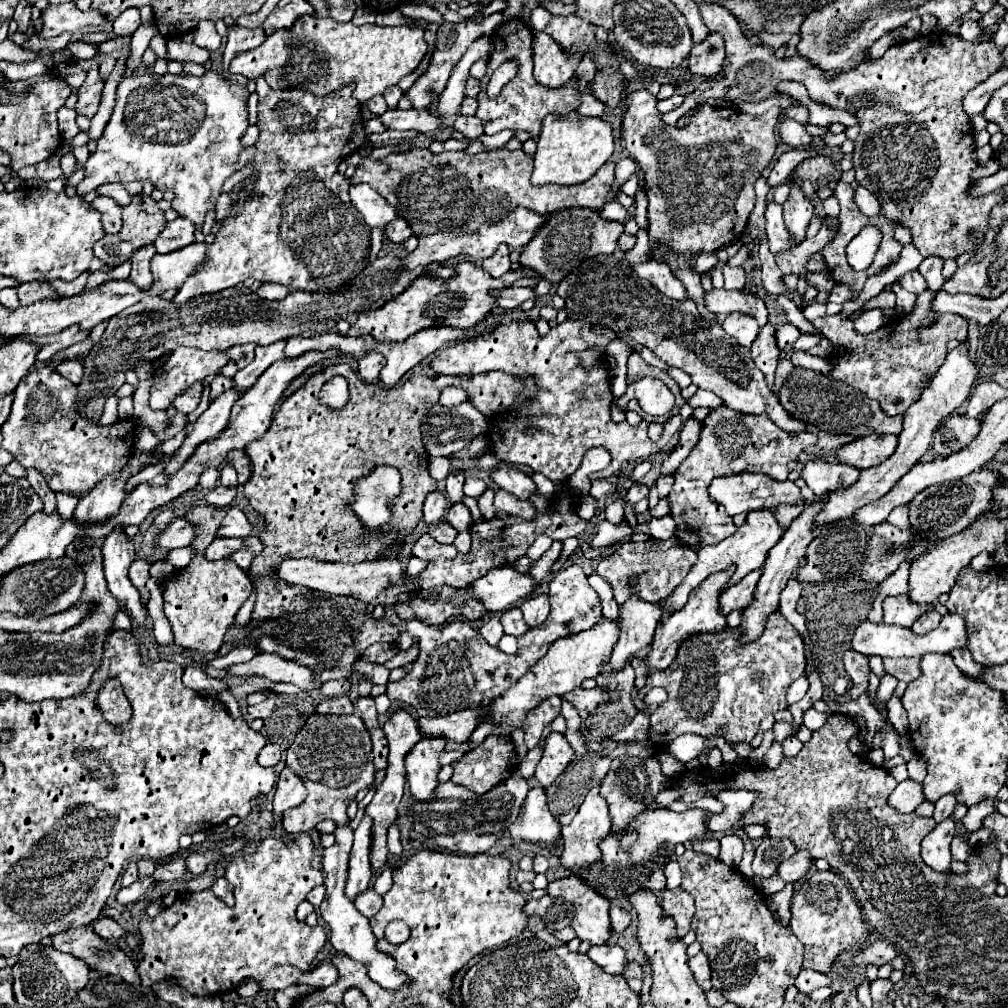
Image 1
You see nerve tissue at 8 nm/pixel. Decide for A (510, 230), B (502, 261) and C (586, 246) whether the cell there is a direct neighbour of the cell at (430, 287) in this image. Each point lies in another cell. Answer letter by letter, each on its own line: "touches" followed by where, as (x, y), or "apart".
A: touches (473, 261)
B: touches (491, 275)
C: touches (529, 268)

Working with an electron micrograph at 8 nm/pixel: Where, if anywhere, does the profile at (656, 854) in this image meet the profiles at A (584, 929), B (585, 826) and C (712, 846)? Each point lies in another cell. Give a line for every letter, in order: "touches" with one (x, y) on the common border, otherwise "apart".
A: touches (591, 886)
B: touches (600, 856)
C: touches (701, 839)

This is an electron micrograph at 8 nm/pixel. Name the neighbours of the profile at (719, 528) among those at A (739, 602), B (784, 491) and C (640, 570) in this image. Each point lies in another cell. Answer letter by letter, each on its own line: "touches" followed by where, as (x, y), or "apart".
A: apart
B: touches (734, 474)
C: touches (685, 544)

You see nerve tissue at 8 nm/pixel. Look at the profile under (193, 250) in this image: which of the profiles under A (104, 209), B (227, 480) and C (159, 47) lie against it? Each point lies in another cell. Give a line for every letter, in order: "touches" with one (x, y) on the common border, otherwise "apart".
A: apart
B: apart
C: apart

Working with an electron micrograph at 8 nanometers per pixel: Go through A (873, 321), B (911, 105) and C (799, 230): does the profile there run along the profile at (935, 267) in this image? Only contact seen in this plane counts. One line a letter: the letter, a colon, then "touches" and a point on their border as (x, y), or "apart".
A: apart
B: touches (935, 255)
C: apart

